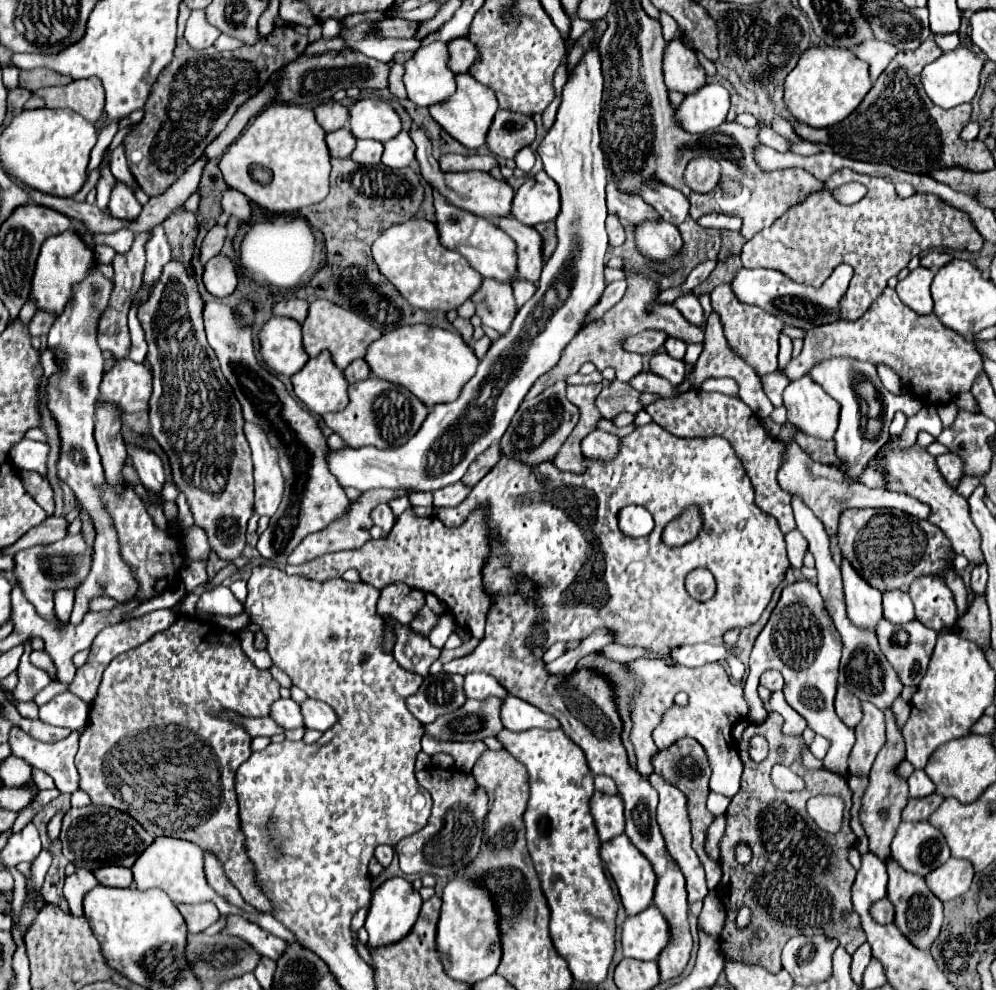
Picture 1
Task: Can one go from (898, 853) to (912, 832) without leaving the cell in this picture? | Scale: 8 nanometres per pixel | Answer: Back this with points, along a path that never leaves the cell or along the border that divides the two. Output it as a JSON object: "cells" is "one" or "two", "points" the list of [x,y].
{"cells":"one","points":[[909,842]]}

